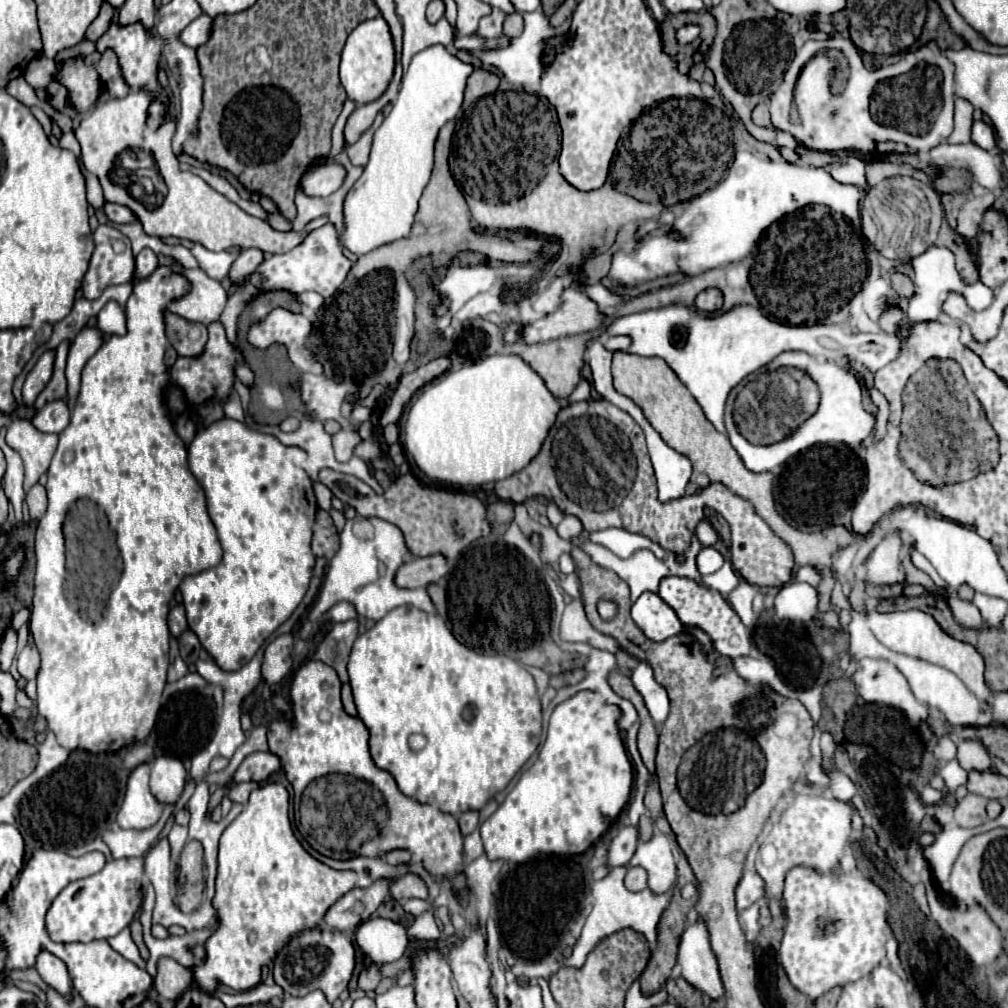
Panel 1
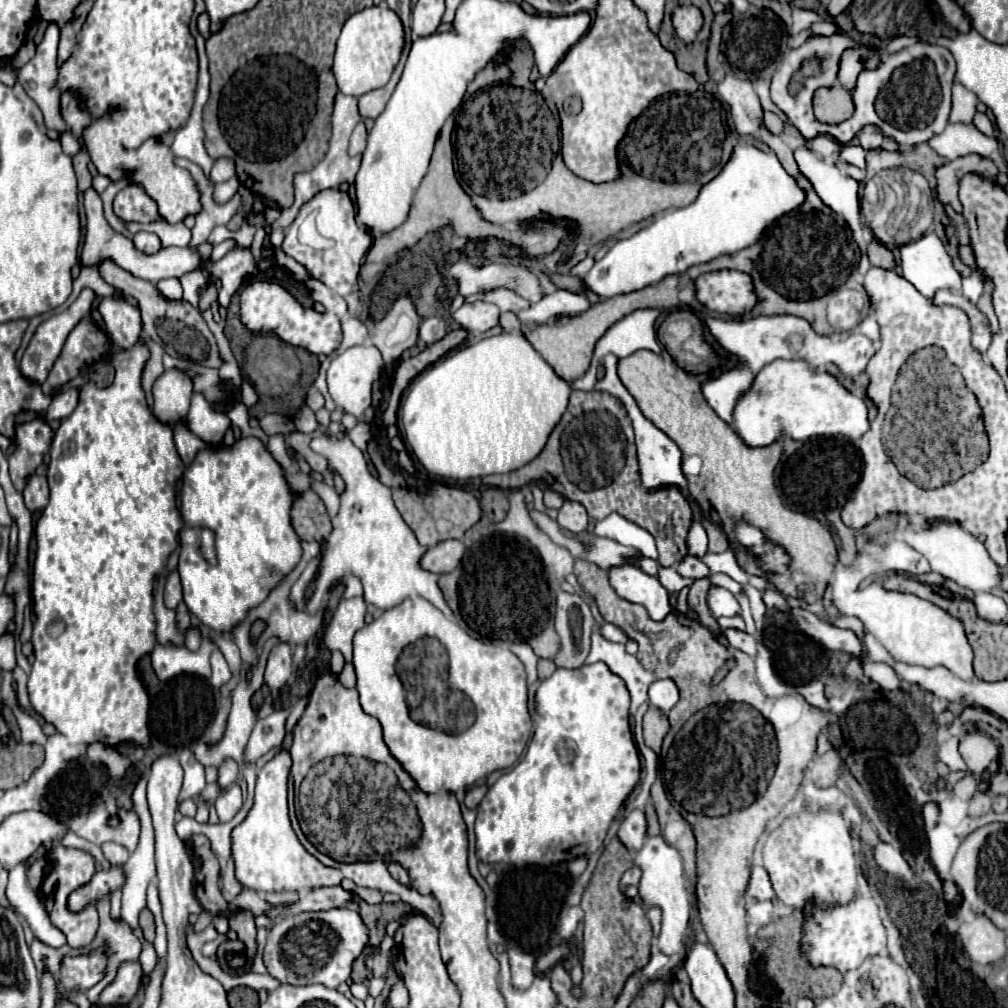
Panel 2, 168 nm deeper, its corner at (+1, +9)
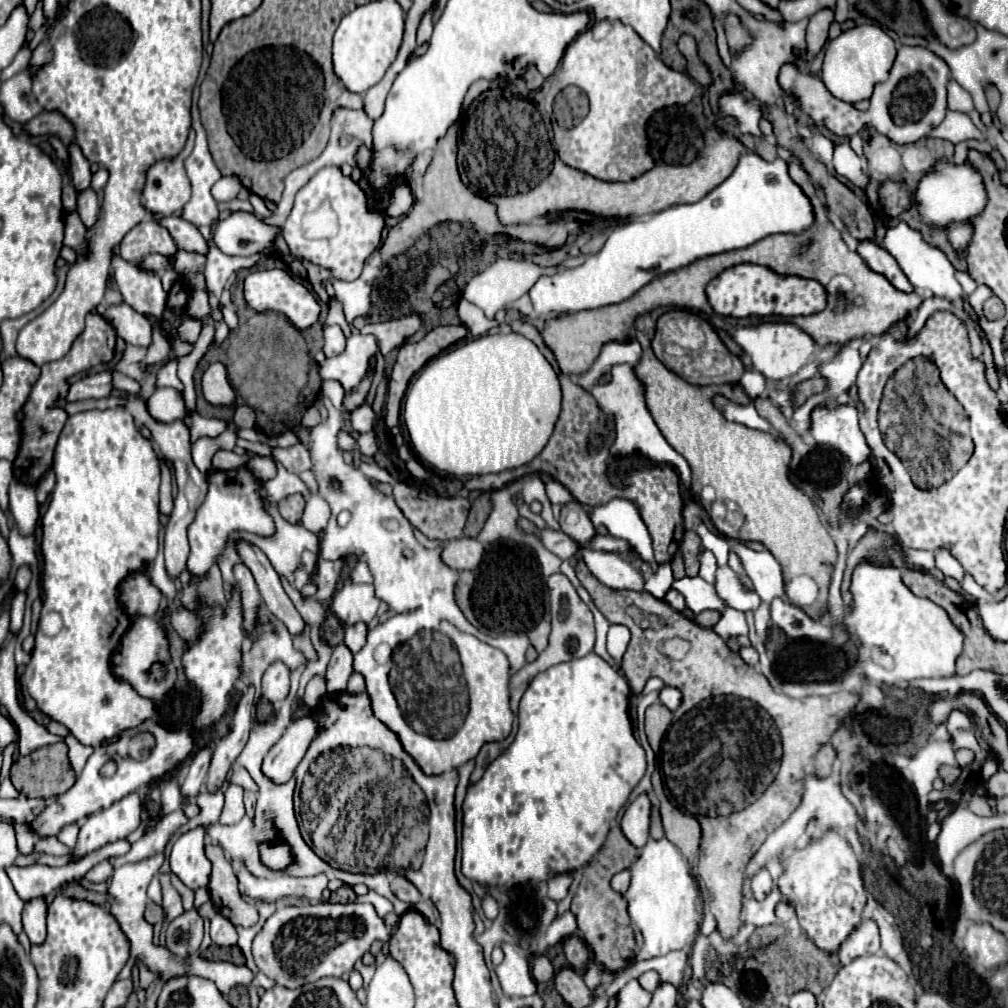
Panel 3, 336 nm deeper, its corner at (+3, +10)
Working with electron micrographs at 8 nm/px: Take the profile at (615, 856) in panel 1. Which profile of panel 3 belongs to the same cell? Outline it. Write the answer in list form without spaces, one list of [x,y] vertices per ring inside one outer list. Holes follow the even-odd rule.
[[[640,794],[624,812],[622,816],[622,832],[624,836],[636,846],[642,848],[648,840],[648,826],[650,826],[650,798],[648,794]]]

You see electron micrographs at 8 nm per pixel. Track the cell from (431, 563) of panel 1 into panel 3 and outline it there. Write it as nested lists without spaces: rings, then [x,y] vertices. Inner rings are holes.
[[[476,538],[450,540],[442,552],[442,560],[450,568],[456,568],[458,572],[476,570],[482,562],[482,556],[484,556],[484,546]]]

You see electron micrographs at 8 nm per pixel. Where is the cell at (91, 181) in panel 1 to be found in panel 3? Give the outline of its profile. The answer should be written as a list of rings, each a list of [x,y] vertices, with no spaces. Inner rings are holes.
[[[98,168],[98,170],[92,174],[92,182],[90,182],[90,186],[98,192],[98,190],[104,188],[106,182],[108,182],[108,170],[106,170],[106,168]]]

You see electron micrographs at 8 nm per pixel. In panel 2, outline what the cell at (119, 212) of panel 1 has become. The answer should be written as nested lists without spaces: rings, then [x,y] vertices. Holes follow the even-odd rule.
[[[128,185],[116,195],[114,213],[122,221],[150,223],[150,221],[158,221],[160,219],[154,201],[150,201],[150,197],[146,197],[146,193],[136,185]]]

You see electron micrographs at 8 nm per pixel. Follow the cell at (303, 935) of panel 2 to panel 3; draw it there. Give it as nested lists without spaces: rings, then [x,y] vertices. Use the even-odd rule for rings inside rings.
[[[320,902],[310,906],[280,906],[262,926],[252,942],[252,956],[260,972],[284,988],[300,988],[324,976],[350,972],[374,940],[388,940],[388,928],[372,904],[332,904]]]

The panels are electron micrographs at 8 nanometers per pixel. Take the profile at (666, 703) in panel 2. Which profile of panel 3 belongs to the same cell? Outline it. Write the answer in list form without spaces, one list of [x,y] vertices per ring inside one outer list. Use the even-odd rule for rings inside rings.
[[[666,686],[664,690],[660,690],[660,702],[668,708],[668,710],[676,710],[682,704],[682,692],[678,688],[670,688]]]

